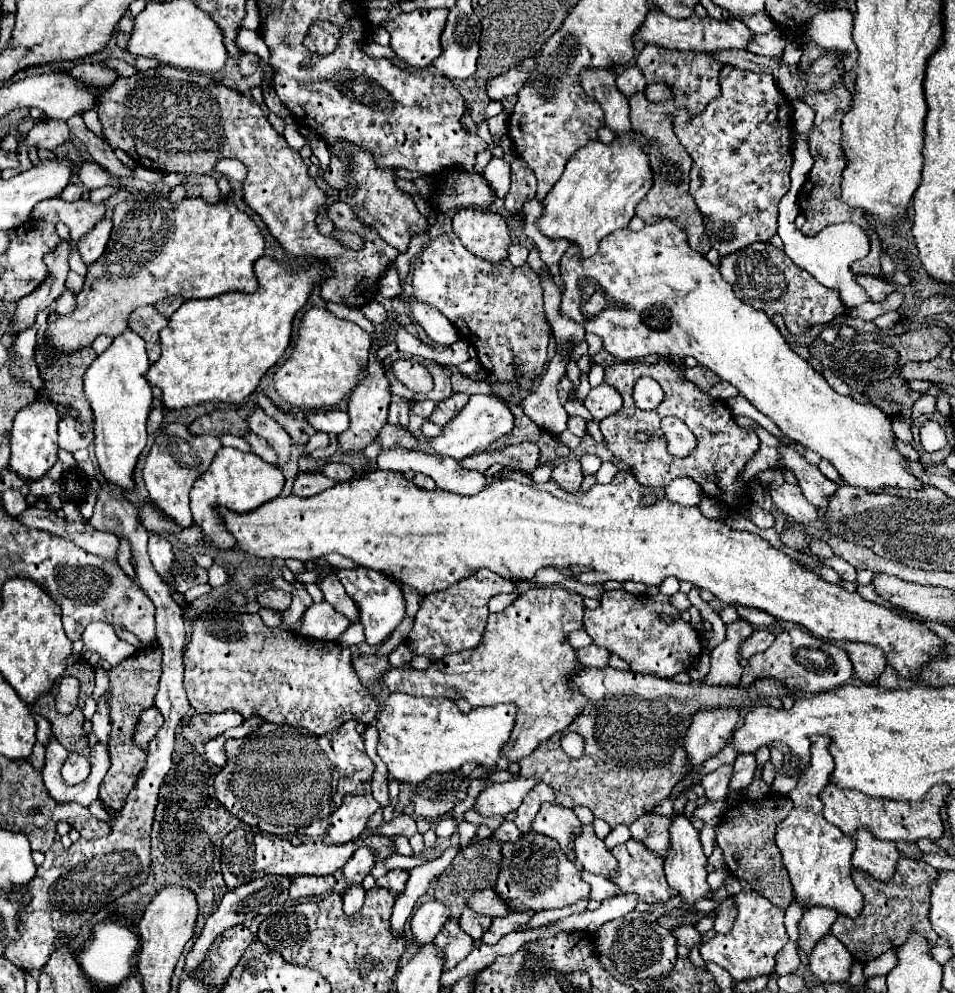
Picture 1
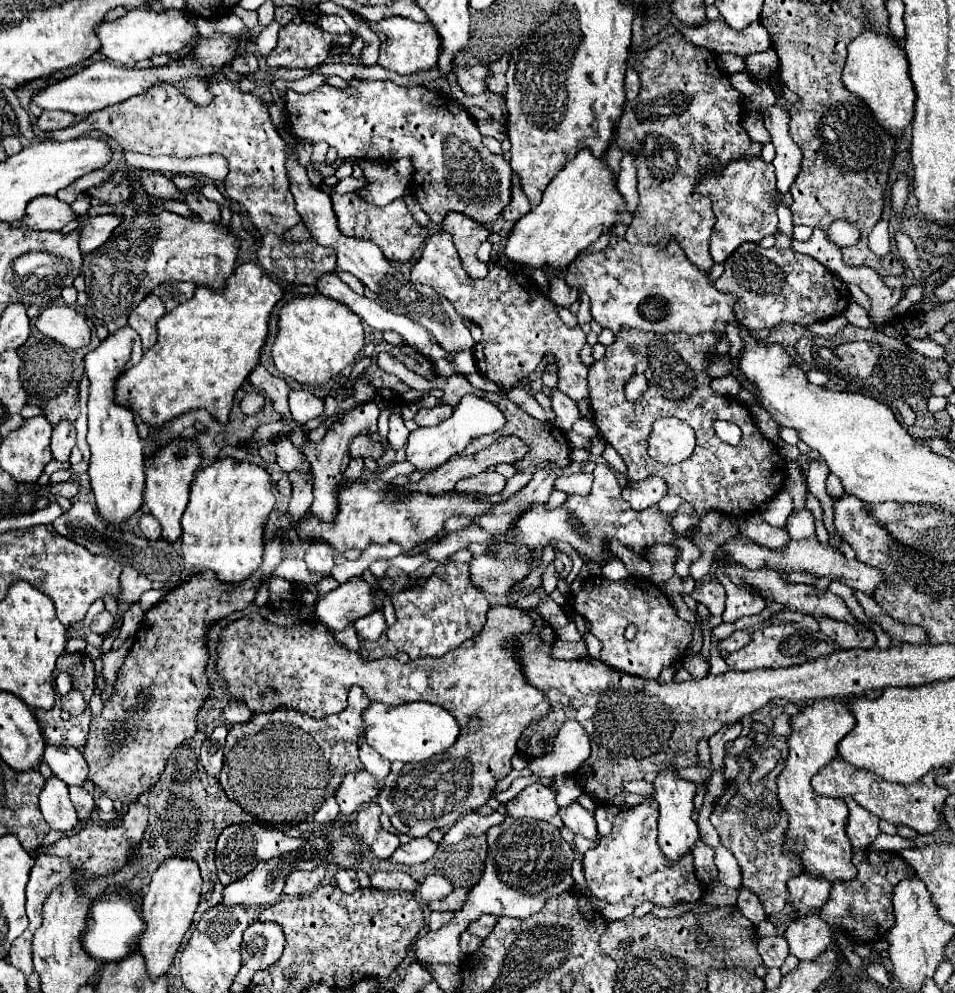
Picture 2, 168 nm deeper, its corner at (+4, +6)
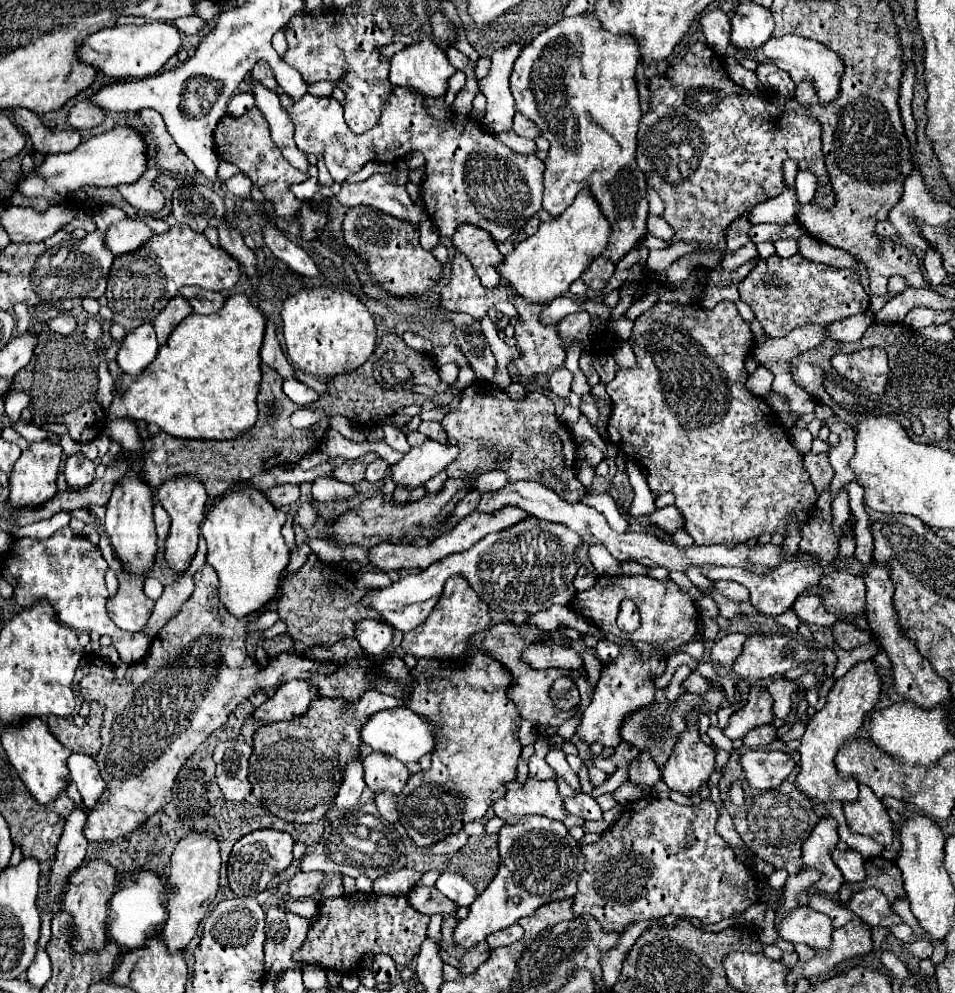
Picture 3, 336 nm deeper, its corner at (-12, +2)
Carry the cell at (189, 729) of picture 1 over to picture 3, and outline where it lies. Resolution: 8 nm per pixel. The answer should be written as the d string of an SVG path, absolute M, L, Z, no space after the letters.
M288 681L254 711L254 719L264 725L292 719L294 715L302 715L316 695L316 689L308 681Z

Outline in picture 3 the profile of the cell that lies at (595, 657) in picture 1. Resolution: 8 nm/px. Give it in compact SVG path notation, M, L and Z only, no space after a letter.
M534 643L522 653L522 659L530 667L536 667L536 669L544 669L544 667L580 669L580 667L584 667L584 661L576 653L576 649L574 647L564 647L564 645Z

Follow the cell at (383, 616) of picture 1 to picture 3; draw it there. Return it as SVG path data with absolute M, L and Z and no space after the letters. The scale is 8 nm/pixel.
M364 619L356 627L356 639L364 651L372 655L380 655L386 647L390 647L394 637L394 627L386 621Z

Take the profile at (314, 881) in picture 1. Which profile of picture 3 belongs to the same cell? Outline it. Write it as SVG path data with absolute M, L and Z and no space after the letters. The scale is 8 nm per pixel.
M312 871L312 873L296 873L290 881L288 881L288 895L294 899L308 899L308 897L316 897L318 891L322 891L326 881L324 873Z

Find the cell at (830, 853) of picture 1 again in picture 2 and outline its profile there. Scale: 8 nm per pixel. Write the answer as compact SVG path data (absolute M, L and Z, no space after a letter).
M814 701L802 713L790 719L792 733L788 735L788 759L784 771L778 775L778 799L782 807L788 811L788 843L784 851L794 851L800 855L802 865L810 873L818 873L828 881L848 881L856 875L856 867L852 865L852 845L846 837L846 819L848 807L844 799L832 799L818 795L810 779L820 771L826 763L830 763L838 755L838 743L844 735L856 725L852 711L846 707L846 701Z

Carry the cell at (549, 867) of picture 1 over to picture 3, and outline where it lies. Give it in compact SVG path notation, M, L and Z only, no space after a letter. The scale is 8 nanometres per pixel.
M526 815L516 825L504 825L498 833L500 869L494 881L484 893L470 905L470 913L454 929L454 947L462 951L474 949L486 941L490 933L506 929L518 923L522 917L530 917L538 907L576 895L576 885L584 873L582 845L568 833L562 821L554 821L542 815Z

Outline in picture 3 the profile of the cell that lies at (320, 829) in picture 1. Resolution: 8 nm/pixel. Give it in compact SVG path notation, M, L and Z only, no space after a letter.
M356 759L352 763L348 763L346 771L344 771L344 779L342 779L342 787L336 795L336 807L338 809L350 809L356 807L360 801L360 795L364 791L366 783L362 779L362 761Z

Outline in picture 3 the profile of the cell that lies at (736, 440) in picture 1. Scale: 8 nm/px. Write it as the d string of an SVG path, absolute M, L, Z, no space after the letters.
M720 301L714 309L694 309L694 307L674 307L670 303L656 303L652 309L642 313L634 321L634 329L630 335L632 351L636 353L636 367L634 369L618 369L616 377L606 385L606 393L612 401L612 415L608 421L608 437L614 447L618 447L624 455L638 461L648 477L648 487L652 493L664 493L672 491L676 495L676 509L684 517L684 529L692 535L696 545L738 545L748 539L758 539L762 533L782 533L786 535L786 521L790 513L798 515L800 523L806 523L812 515L812 509L816 505L816 491L808 479L808 473L802 465L802 455L792 447L788 435L778 425L774 409L766 403L762 397L754 397L746 391L744 383L748 379L748 371L744 369L744 357L754 347L754 339L750 333L750 327L742 321L742 317L736 311L736 305L732 301Z

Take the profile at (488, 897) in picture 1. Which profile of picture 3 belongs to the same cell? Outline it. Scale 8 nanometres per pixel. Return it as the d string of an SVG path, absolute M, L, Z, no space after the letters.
M418 887L408 893L408 903L424 915L452 915L458 911L458 905L440 895L436 887Z

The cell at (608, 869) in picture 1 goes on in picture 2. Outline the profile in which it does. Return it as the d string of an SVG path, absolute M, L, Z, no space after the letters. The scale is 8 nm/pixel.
M574 801L570 807L560 807L558 815L564 821L564 825L568 829L572 829L576 835L584 835L586 839L596 839L598 837L594 813L584 809L578 801Z

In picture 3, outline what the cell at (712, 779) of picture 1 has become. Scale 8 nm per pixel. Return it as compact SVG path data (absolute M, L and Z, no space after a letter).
M764 683L762 685L752 685L750 687L750 697L746 707L742 707L738 713L734 713L724 727L724 735L728 739L742 739L748 731L760 725L772 723L772 697L766 691Z

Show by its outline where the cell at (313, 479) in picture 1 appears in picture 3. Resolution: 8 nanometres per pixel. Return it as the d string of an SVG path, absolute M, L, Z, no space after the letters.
M288 483L288 485L276 485L276 487L268 489L266 495L268 495L268 499L270 499L272 503L276 503L276 507L292 505L292 503L296 503L298 497L300 497L300 487L298 487L298 485L290 485L290 483Z

